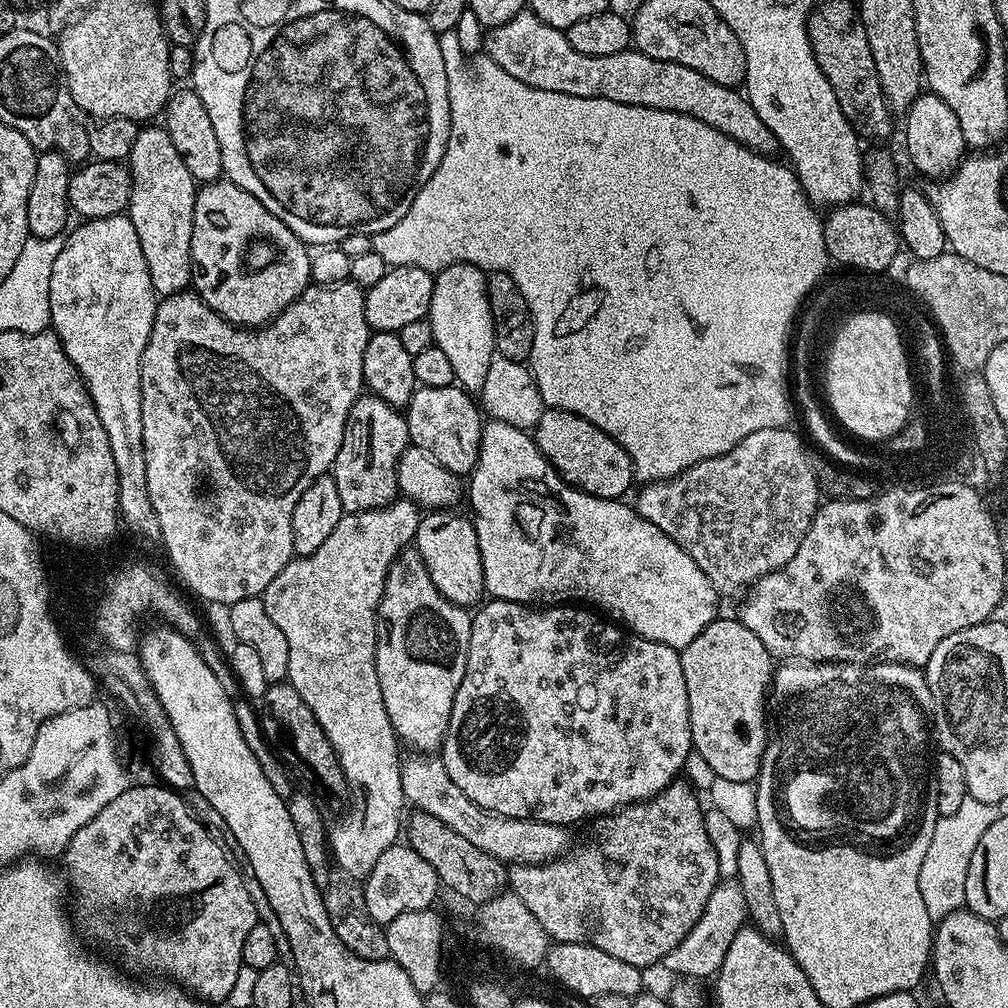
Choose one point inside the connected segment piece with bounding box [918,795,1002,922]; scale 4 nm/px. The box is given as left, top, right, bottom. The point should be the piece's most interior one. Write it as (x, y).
(942, 881)

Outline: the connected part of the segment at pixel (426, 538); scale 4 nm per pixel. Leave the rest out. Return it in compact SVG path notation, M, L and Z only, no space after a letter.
M460 510L425 511L420 517L414 547L442 595L458 606L471 609L485 599L486 593L476 525L465 513L464 516Z

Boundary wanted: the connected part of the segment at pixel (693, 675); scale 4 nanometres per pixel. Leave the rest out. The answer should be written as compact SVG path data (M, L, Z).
M717 618L682 649L680 661L682 674L686 674L688 717L695 755L704 759L713 777L753 783L760 775L764 748L770 739L766 693L772 683L774 657L752 631L746 630L739 618Z

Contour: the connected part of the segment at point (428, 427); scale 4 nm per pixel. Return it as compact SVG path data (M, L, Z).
M417 387L406 409L408 439L421 448L434 462L446 466L455 476L467 477L476 468L482 438L481 409L477 401L463 387Z

